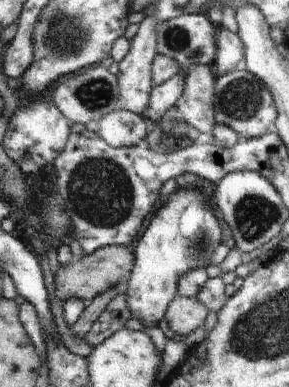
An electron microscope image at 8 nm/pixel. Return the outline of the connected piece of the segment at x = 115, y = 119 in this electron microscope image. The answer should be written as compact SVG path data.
M113 110L99 120L98 134L114 148L139 145L148 135L144 117L127 110Z

